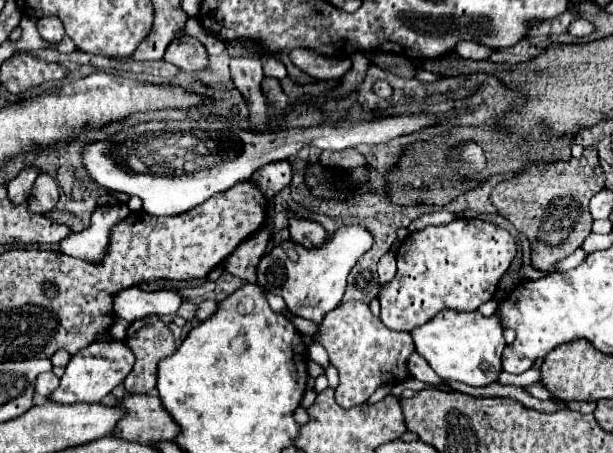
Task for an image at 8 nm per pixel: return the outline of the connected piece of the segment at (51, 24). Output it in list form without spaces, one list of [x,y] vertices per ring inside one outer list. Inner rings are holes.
[[[58,17],[38,19],[38,31],[40,31],[42,39],[48,43],[60,43],[60,39],[64,35],[64,27],[62,27],[62,21]]]

